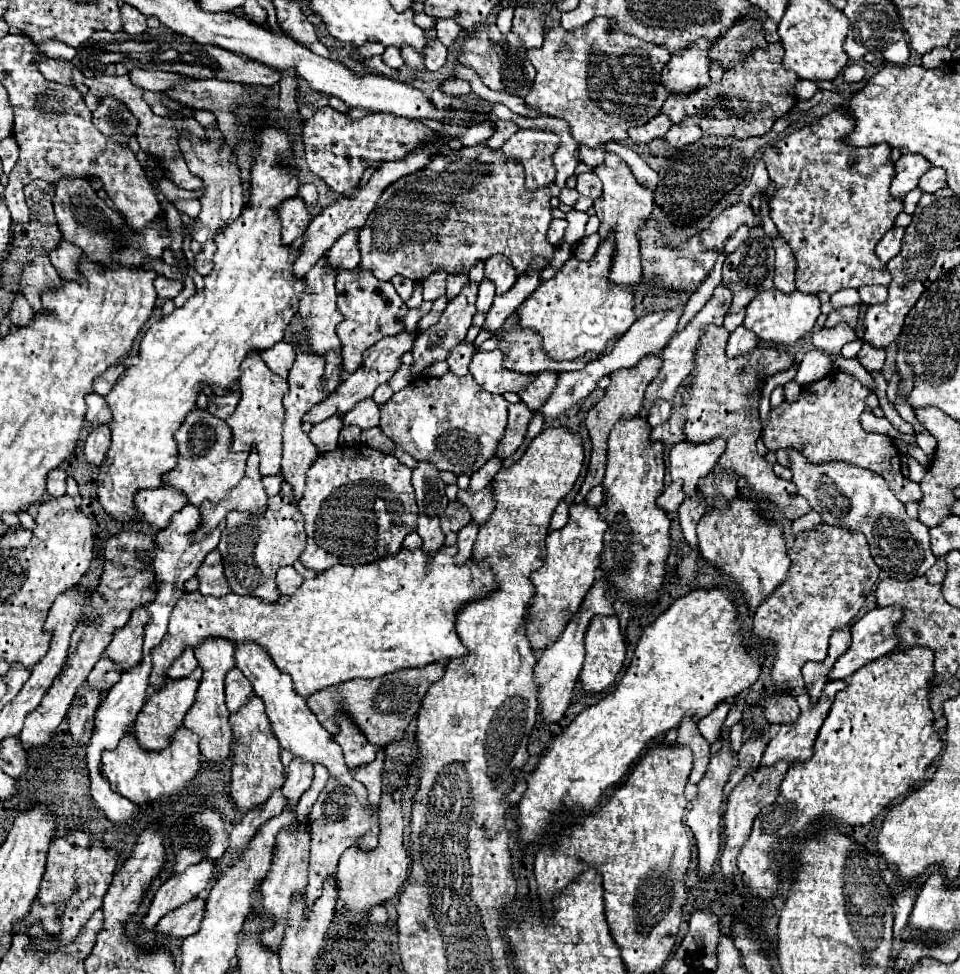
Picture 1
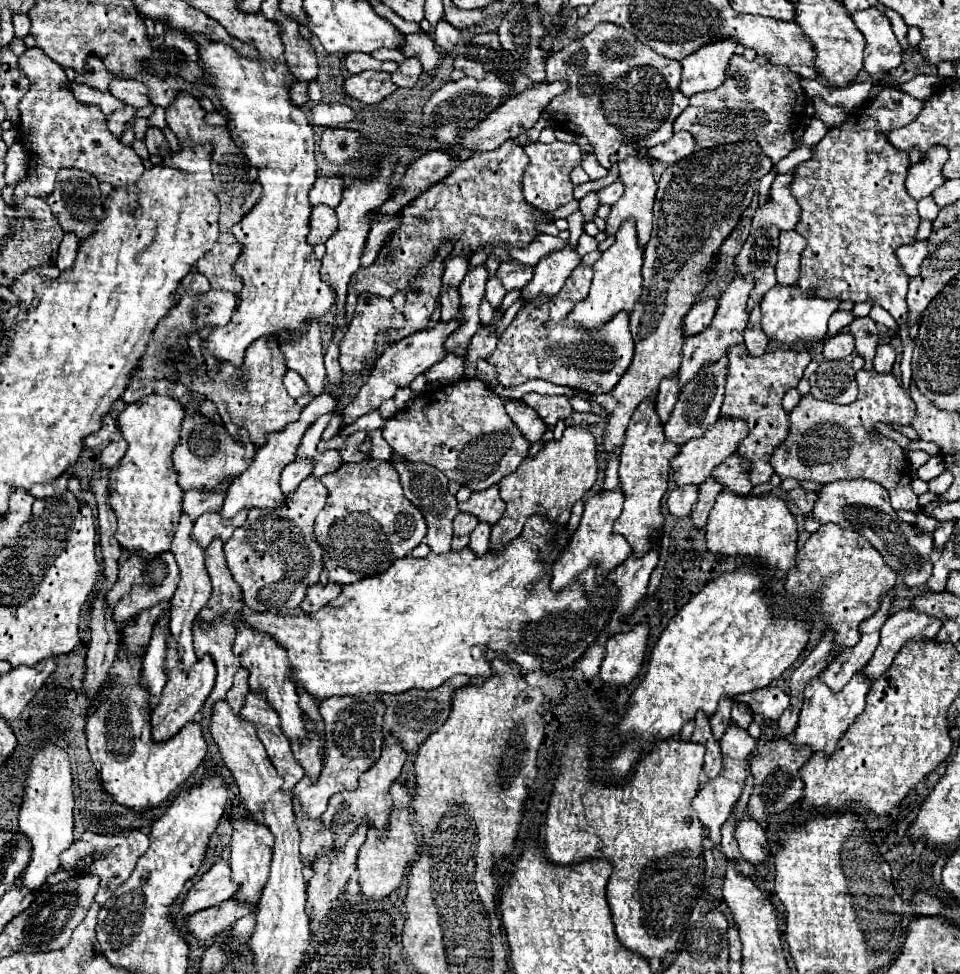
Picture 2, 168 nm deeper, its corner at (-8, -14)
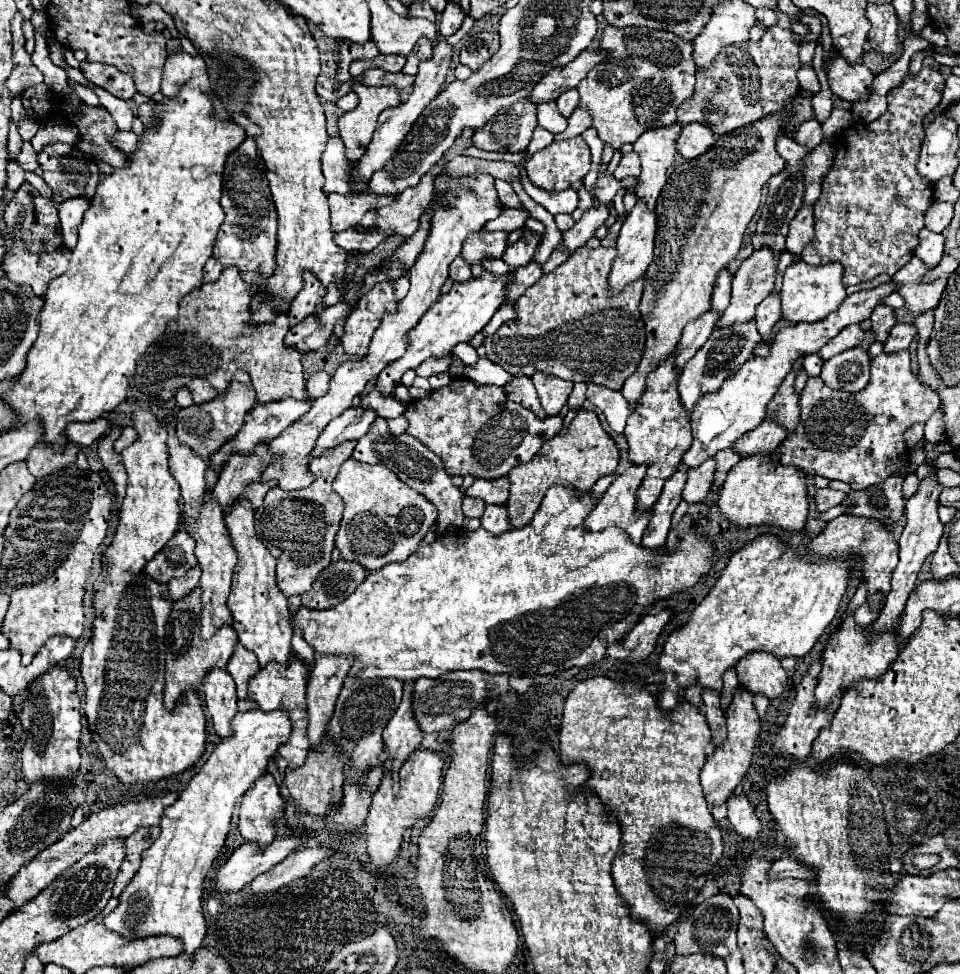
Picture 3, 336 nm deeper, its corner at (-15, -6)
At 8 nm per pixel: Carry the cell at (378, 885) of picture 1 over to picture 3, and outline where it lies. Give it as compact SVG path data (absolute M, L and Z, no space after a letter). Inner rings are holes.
M420 747L400 767L400 795L398 797L392 791L390 775L388 773L384 775L378 791L372 797L370 813L368 813L368 819L364 823L366 851L368 851L372 865L376 865L378 869L384 869L390 863L394 863L398 853L400 853L400 847L404 843L404 833L408 829L416 827L420 821L424 821L424 817L428 817L430 811L434 811L434 807L438 803L438 795L440 795L440 785L442 785L442 781L440 781L442 767L444 767L444 761L442 761L440 753Z

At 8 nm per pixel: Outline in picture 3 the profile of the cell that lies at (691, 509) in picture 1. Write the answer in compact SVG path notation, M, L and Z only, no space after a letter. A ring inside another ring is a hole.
M728 449L728 451L720 451L714 455L716 459L716 473L714 473L714 485L712 485L712 493L718 493L728 471L740 461L740 455L734 451L734 449Z

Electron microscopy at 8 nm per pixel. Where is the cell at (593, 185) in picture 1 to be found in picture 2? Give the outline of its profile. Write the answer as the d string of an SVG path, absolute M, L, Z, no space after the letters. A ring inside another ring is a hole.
M615 181L609 187L603 187L599 191L599 201L601 201L601 205L613 205L613 203L617 203L617 199L621 195L623 195L623 183Z

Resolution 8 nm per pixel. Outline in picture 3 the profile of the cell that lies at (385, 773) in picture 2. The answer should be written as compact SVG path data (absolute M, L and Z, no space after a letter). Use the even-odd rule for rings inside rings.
M412 681L404 683L404 697L402 703L398 705L394 717L384 729L384 747L388 761L382 765L384 771L392 775L396 781L396 775L402 767L402 763L420 747L422 743L422 731L418 723L414 721L412 707L410 707L410 697L412 697Z

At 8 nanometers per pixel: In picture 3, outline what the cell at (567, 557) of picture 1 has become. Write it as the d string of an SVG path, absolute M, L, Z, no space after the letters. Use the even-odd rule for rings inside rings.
M632 465L626 473L618 475L618 477L614 479L614 483L606 489L606 493L598 499L596 507L594 507L594 509L588 513L588 517L584 519L586 531L604 531L606 527L618 527L618 529L626 531L634 543L640 543L642 533L644 533L644 529L646 529L646 525L648 525L650 513L646 513L646 515L636 515L636 513L634 513L634 507L636 507L636 503L634 503L634 493L636 493L636 489L638 489L640 483L642 483L644 473L646 473L646 465Z

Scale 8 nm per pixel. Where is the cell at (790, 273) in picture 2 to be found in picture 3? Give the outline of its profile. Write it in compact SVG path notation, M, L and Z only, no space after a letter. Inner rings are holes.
M802 207L790 221L790 233L786 237L786 251L794 255L794 261L800 261L802 249L812 241L812 235L814 235L812 207Z

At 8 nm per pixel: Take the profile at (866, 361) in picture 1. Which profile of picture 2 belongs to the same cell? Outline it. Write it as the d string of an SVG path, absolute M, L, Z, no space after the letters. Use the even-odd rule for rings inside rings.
M881 343L877 347L877 355L873 361L873 369L879 373L889 373L895 363L895 349L889 343Z

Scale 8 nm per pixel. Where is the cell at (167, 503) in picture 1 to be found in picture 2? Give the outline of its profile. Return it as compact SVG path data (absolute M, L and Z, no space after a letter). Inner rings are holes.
M221 483L221 487L215 487L213 491L191 489L185 493L183 511L189 513L191 519L201 517L201 513L205 513L205 511L219 511L221 503L225 501L227 489L229 489L229 483Z

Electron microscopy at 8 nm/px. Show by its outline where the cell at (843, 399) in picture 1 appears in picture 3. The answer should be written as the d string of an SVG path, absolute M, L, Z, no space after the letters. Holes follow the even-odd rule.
M910 353L878 355L870 363L870 383L856 395L830 389L820 377L810 377L800 393L800 425L780 447L780 463L794 465L806 475L840 479L852 489L882 483L908 467L904 431L914 423L926 423L940 407L936 391L924 387L910 369Z

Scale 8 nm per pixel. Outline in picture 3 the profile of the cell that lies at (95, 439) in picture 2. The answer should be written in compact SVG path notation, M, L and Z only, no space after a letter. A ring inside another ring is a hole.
M96 419L96 421L90 421L90 423L72 423L68 429L66 429L66 435L72 443L76 445L92 445L96 439L100 439L106 431L110 429L110 423L108 419Z

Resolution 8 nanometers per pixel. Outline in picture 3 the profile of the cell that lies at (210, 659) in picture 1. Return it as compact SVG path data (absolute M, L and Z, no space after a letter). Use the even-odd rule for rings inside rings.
M206 491L204 507L200 513L200 519L188 529L192 531L192 537L196 539L196 557L202 567L200 577L200 589L202 589L202 611L200 611L200 635L202 639L210 639L222 625L232 623L232 613L228 611L226 599L230 595L230 581L236 567L236 549L232 547L232 539L228 535L222 507L216 503L216 499Z

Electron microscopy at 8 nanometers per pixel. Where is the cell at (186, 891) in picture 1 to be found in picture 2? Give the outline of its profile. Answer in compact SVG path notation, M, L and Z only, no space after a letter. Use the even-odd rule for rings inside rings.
M219 861L189 889L187 899L181 905L181 911L193 915L201 909L231 899L235 893L237 893L237 883L233 883L231 879L231 869L227 861Z

